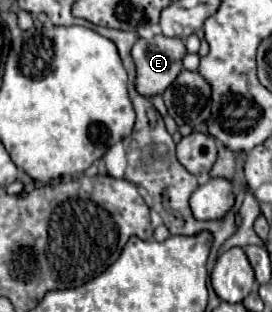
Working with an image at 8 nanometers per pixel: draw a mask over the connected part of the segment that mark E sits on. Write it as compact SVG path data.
M155 35L151 39L139 39L133 47L133 61L137 65L137 93L143 97L153 97L161 95L179 75L183 69L181 61L185 57L185 45L181 39L175 37L165 37L165 35Z

